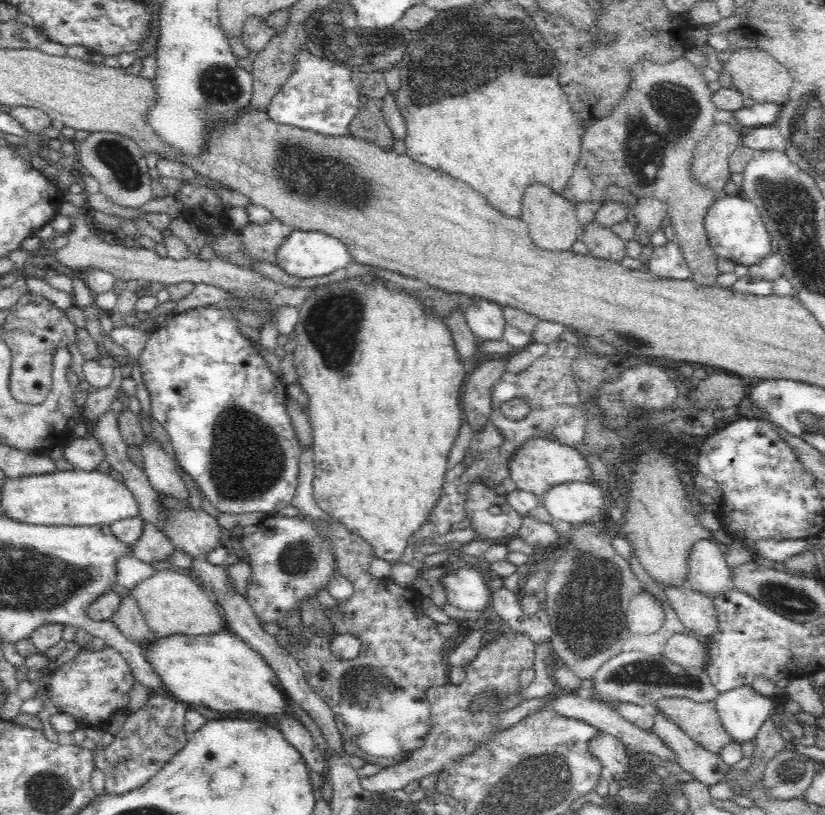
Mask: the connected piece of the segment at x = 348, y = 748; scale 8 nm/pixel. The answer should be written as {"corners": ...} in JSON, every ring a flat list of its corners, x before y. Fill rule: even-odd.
{"corners":[[337,519,334,522,320,521,320,526,318,531,334,543,336,569,353,584,355,590,354,597,339,601,340,613,333,613,327,609,326,612,335,624,335,634,351,634,360,639,360,652,354,658,344,660,332,655,329,644,328,648,320,648,318,656,312,656,312,632,302,623,297,627,282,628,276,639,298,661,310,689,333,711,335,722,341,728,342,746,346,756,356,755,364,763,381,765,404,760,409,756,409,752,422,748,431,735,432,722,426,690,432,686,442,686,449,681,446,672,449,672,450,665,442,653,446,638,438,633,437,622,422,611,421,602,424,596,418,590,406,587,398,594,392,594,384,586,386,578,377,579,372,576,370,564,375,554,371,545,352,534],[292,638,303,640,305,645,296,647],[321,670,328,671,327,680,318,679],[417,726,422,728,422,734,419,736]]}

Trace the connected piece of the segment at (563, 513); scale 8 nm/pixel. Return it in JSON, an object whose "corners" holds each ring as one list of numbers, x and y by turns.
{"corners":[[569,482,552,486,543,497,544,506,556,520,564,520,572,526,584,524,584,522,599,521,606,517,609,511,606,508,607,492,602,486,590,482]]}

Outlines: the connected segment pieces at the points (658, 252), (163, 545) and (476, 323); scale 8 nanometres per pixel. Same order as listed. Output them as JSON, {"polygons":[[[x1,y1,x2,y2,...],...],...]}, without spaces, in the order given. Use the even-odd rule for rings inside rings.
{"polygons":[[[674,239,667,240,664,246,656,246,653,250,645,269,660,278,676,281,691,279,691,271,684,257,684,251]],[[143,520,140,538,133,544,131,554,142,562,148,563,159,560,166,562,165,558,174,552,175,546,162,530,152,522]],[[474,297,472,306,465,312,465,319,471,332,482,342,503,338,506,322,500,304]]]}

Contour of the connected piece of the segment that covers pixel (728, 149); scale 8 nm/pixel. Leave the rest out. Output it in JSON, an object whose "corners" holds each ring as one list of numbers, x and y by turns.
{"corners":[[714,122,694,150,692,177,708,185,717,196,724,194,724,184,730,175,729,156,738,148,741,136,742,131,730,123]]}

